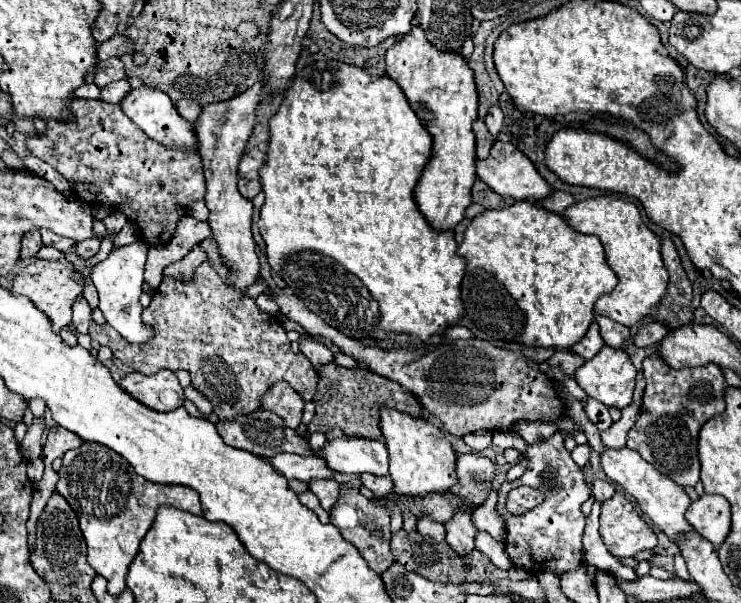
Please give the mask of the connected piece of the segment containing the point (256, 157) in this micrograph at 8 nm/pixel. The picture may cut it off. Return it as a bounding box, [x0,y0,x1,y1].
[239,148,265,180]

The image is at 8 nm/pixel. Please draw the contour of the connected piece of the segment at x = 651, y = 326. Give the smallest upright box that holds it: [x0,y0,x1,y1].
[633,322,669,346]

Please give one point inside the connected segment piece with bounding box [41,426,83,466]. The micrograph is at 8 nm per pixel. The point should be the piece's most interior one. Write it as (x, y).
(59, 440)

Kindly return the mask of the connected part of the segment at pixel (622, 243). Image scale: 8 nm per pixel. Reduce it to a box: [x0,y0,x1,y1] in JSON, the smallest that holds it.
[563,196,669,328]

